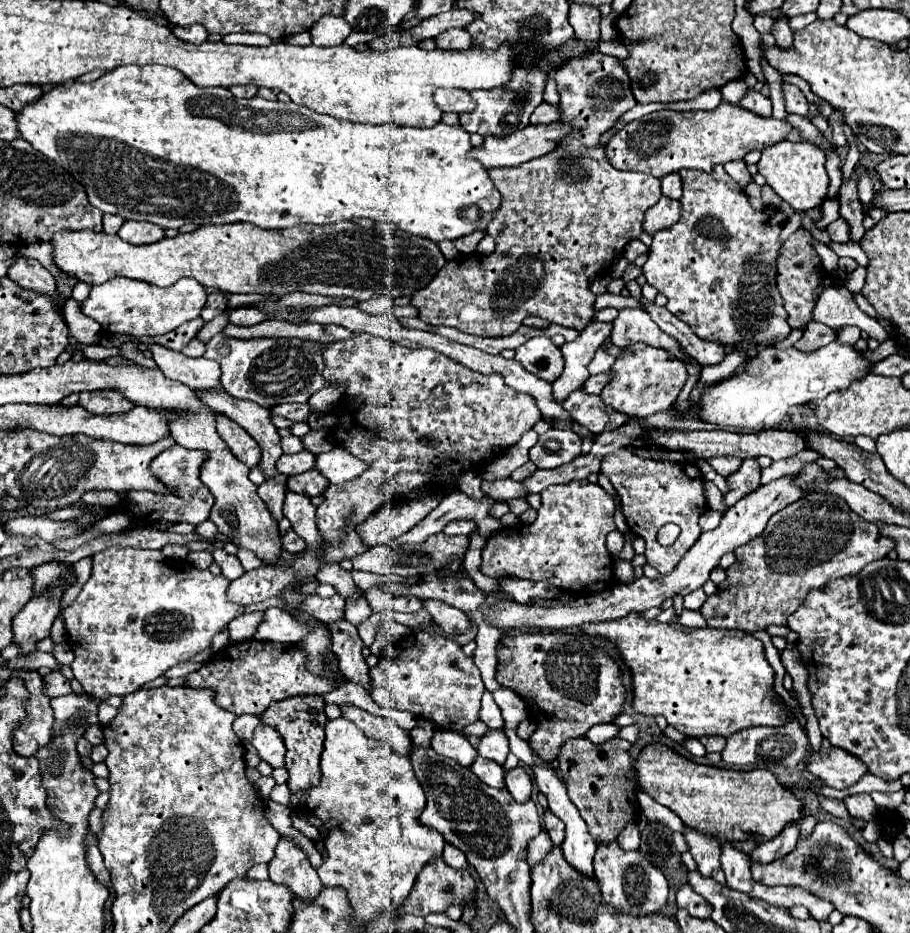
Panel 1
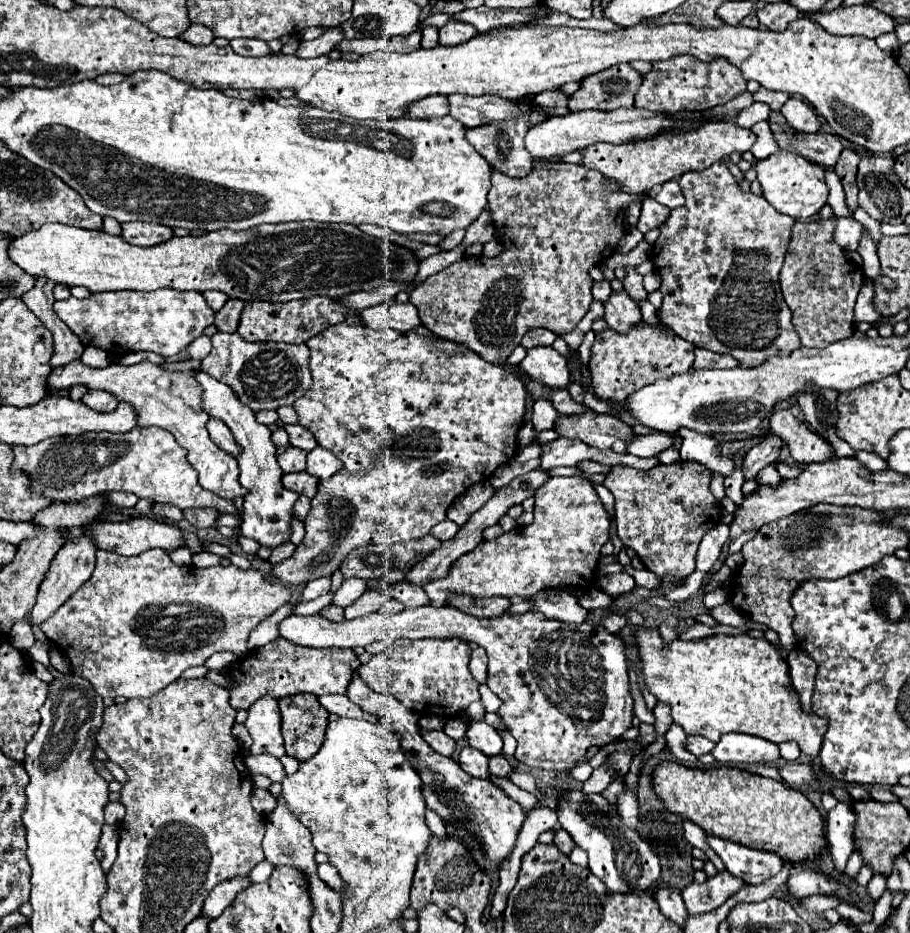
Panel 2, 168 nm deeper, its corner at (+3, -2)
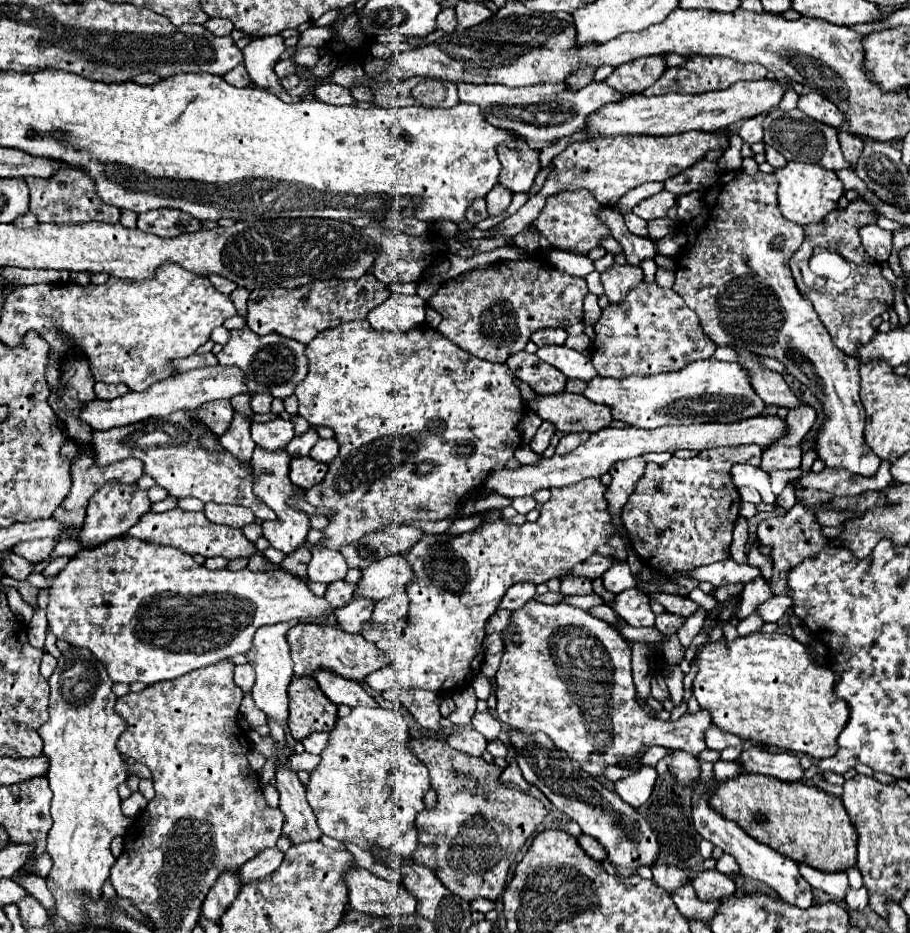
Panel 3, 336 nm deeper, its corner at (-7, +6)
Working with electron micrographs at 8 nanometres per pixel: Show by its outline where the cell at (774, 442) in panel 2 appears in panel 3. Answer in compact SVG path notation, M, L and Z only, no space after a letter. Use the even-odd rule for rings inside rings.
M799 405L799 409L791 409L787 419L785 419L787 431L779 439L775 439L771 445L775 445L775 443L779 443L779 445L801 445L803 437L813 427L815 419L817 419L817 413L809 405Z

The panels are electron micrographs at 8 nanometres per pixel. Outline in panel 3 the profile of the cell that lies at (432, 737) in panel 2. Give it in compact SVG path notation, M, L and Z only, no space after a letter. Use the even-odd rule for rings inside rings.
M389 689L389 691L383 691L383 697L397 703L397 705L403 705L421 727L431 729L431 731L441 731L441 725L439 725L439 721L441 721L441 713L439 713L441 697L439 695L427 693L423 689L413 689L413 691Z

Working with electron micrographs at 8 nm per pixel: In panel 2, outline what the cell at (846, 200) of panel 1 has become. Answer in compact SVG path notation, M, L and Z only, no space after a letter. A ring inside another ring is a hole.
M843 149L841 157L835 165L835 173L841 177L845 197L847 197L847 205L851 211L855 211L855 207L857 207L857 191L859 191L857 183L855 183L857 165L859 165L859 155L853 149Z

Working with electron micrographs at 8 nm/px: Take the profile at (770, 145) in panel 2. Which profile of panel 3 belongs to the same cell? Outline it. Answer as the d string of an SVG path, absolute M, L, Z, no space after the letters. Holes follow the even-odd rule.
M765 145L765 157L767 157L767 163L771 163L775 169L779 169L787 163L787 159L777 149L771 149L769 145Z

